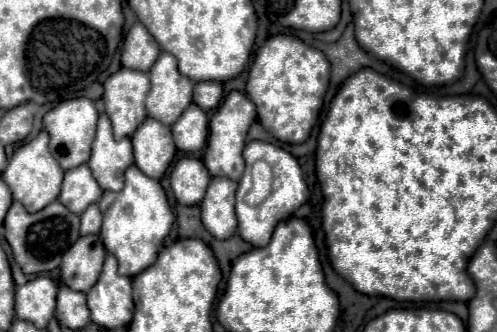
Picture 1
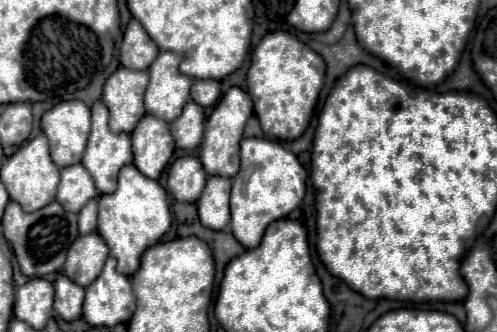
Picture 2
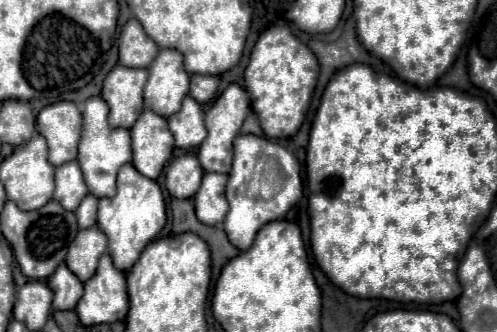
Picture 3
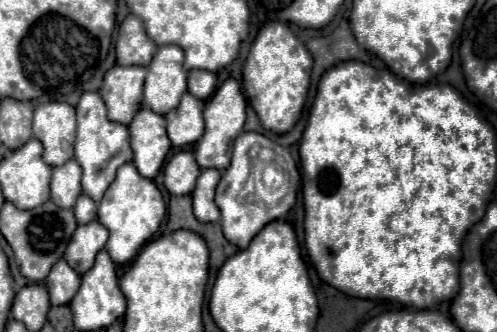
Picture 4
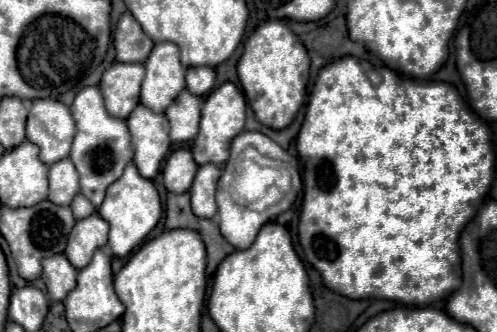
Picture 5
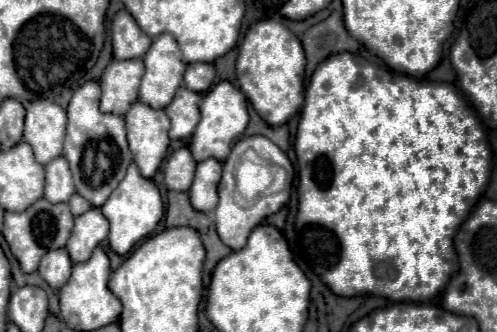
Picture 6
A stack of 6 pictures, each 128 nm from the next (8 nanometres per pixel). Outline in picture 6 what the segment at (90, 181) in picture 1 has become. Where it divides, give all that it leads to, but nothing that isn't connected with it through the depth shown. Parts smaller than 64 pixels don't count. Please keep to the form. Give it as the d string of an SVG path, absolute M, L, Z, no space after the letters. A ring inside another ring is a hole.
M58 156L56 160L48 162L46 166L46 186L44 186L44 198L52 204L68 202L70 196L76 192L72 174L68 168L68 160L64 156Z

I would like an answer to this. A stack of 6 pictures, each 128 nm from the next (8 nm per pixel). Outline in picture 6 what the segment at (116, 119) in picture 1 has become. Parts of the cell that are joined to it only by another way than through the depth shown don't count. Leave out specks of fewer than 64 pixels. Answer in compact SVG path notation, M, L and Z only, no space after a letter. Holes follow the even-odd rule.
M140 58L132 60L110 60L100 82L102 98L100 110L112 114L124 114L138 100L138 86L144 74L144 64Z

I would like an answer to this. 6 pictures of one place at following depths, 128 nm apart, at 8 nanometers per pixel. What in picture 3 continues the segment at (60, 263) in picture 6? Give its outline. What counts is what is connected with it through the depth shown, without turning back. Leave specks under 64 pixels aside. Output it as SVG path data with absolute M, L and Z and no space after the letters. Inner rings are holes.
M64 262L48 278L48 286L54 294L54 298L52 298L52 308L54 310L74 310L76 300L80 300L82 282L78 280L76 274L72 274L68 270L68 266Z

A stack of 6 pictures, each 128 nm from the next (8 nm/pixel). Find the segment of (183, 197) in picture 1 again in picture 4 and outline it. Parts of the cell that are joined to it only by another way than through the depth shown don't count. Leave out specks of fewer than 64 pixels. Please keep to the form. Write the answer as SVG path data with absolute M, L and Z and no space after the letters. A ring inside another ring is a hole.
M182 150L168 160L164 168L164 186L170 194L178 194L178 196L190 194L198 174L200 174L200 166L196 164L192 152Z

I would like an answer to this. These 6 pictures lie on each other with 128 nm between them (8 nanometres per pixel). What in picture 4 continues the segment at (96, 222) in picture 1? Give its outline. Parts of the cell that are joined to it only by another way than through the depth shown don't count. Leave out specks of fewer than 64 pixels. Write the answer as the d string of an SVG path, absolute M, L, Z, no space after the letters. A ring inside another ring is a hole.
M84 194L78 196L78 200L74 204L74 214L76 214L78 224L88 224L88 222L96 220L96 210L98 210L98 206L92 198L88 198Z

